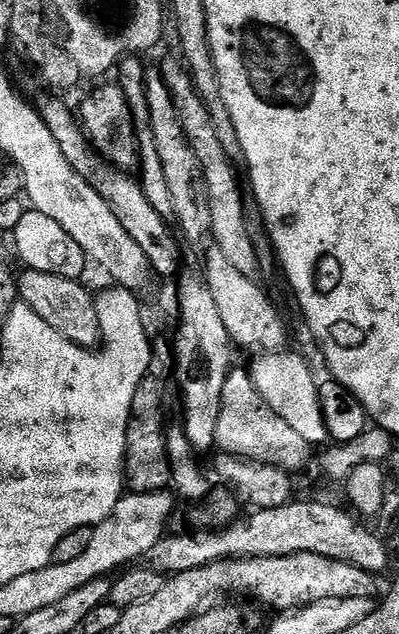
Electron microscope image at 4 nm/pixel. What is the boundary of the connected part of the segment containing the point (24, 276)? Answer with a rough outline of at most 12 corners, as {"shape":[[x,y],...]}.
{"shape":[[26,268],[18,297],[72,344],[102,342],[99,305],[77,278]]}

